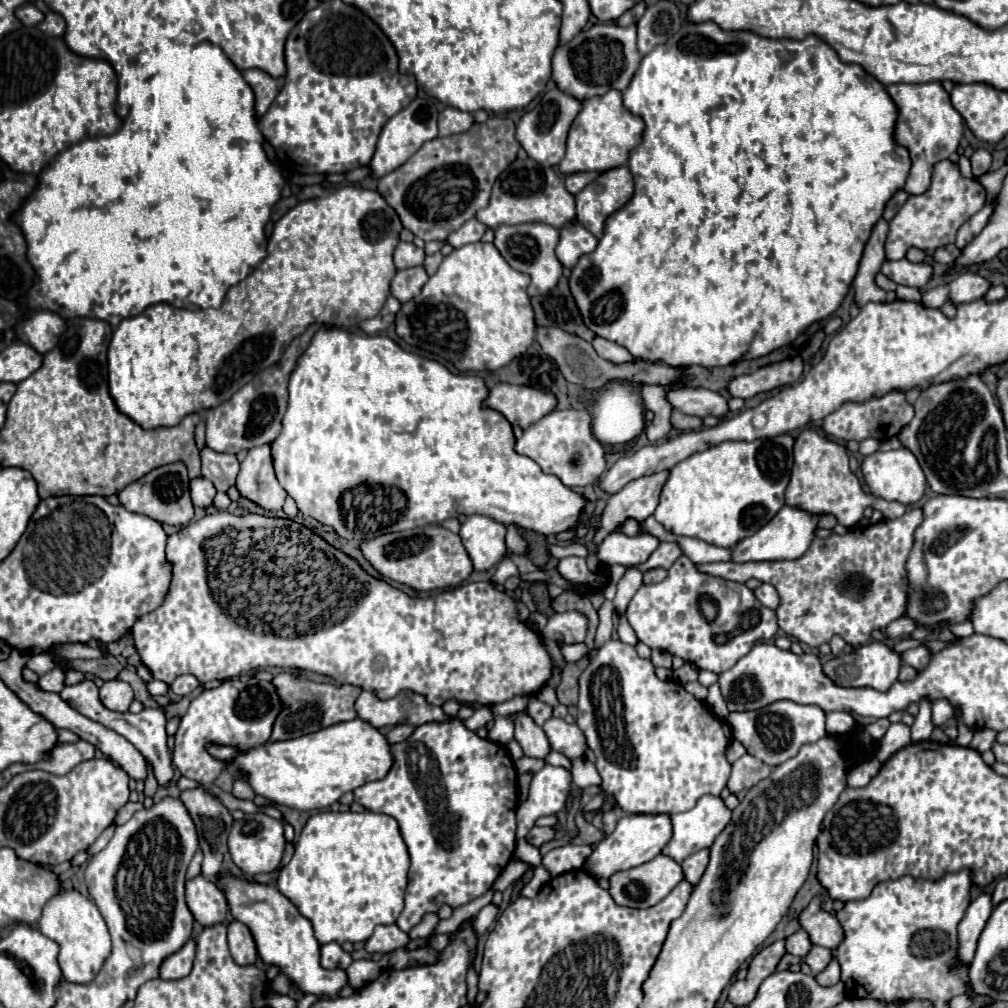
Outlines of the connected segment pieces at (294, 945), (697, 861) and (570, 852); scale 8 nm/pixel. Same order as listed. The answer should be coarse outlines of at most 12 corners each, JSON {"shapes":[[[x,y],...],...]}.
{"shapes":[[[213,880],[265,964],[303,994],[337,998],[313,926],[269,884]],[[709,848],[681,862],[685,880],[697,884],[709,862]],[[567,844],[541,862],[551,876],[579,870],[593,848]]]}

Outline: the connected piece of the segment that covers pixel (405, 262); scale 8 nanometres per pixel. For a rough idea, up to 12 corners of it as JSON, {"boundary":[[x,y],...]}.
{"boundary":[[399,242],[393,260],[397,270],[421,266],[425,252],[411,242]]}

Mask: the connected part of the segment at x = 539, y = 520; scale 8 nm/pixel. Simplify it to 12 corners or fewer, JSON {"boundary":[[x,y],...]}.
{"boundary":[[323,326],[271,444],[341,538],[581,494],[513,450],[483,378]]}

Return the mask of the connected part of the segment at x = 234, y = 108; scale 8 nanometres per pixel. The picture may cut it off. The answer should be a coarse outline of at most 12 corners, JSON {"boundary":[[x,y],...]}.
{"boundary":[[225,52],[17,214],[31,306],[219,308],[285,184]]}

